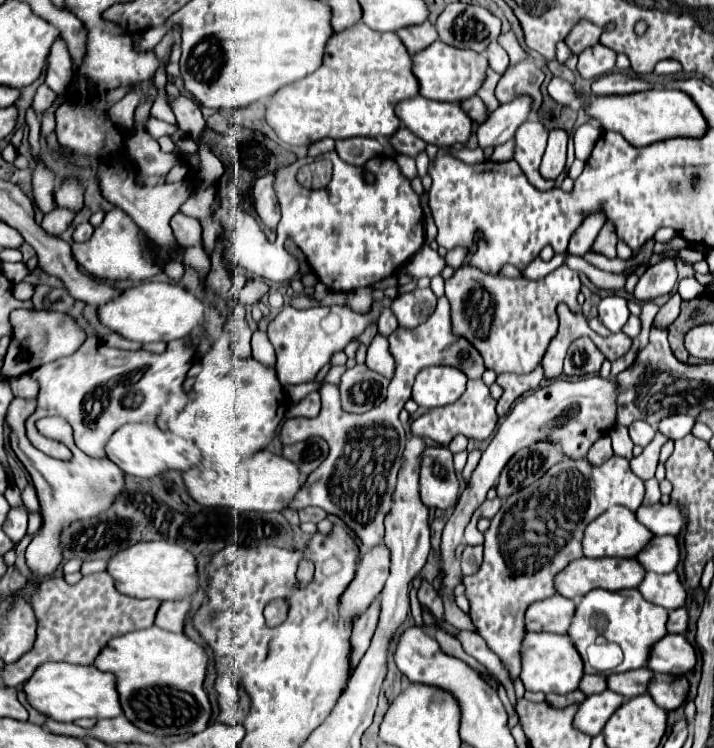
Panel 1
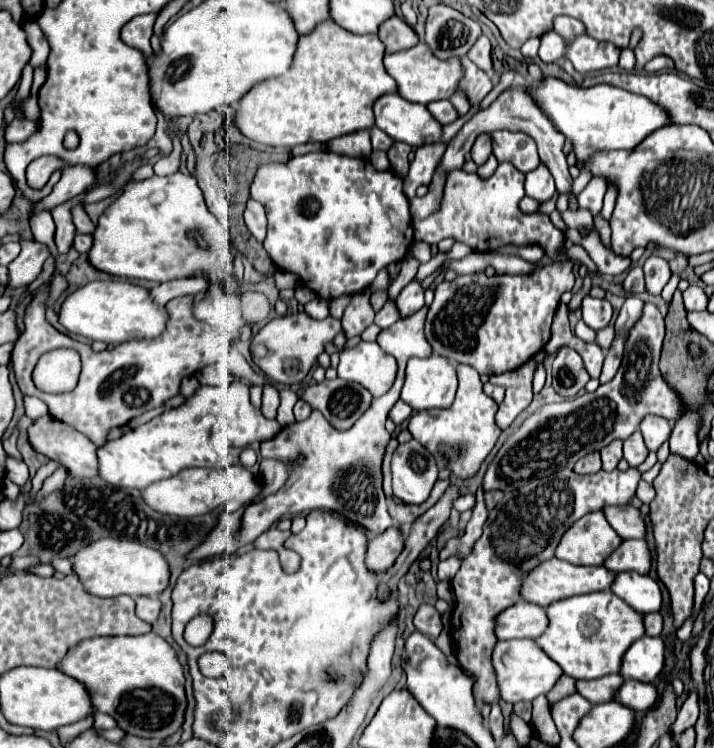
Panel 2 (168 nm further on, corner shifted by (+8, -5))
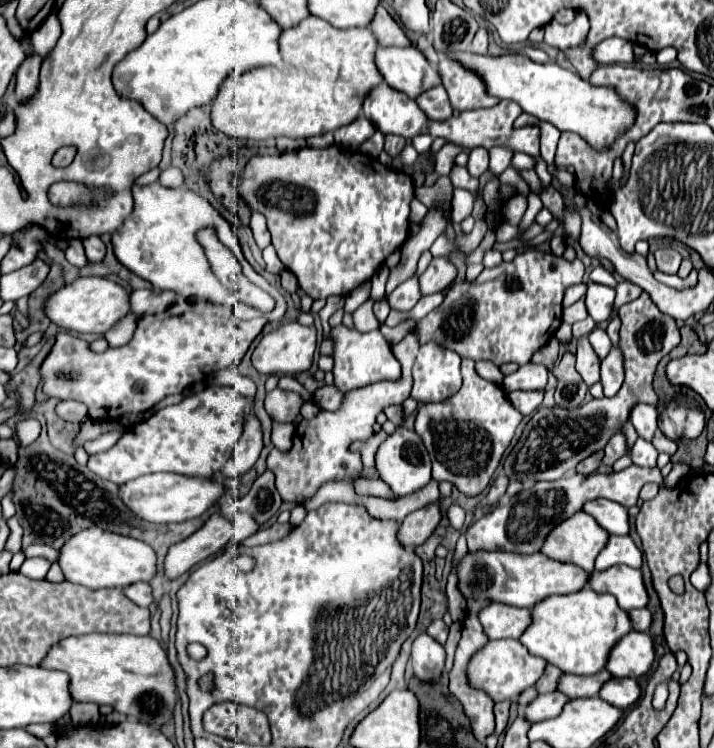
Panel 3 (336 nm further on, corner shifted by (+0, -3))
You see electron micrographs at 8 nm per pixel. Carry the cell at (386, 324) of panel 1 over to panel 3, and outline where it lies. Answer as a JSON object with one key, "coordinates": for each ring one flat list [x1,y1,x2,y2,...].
{"coordinates":[[411,277,407,279,405,283,401,283,389,297,389,307,395,309,395,311,411,311,413,305,421,299,421,293,419,293,419,285,417,285,417,277]]}

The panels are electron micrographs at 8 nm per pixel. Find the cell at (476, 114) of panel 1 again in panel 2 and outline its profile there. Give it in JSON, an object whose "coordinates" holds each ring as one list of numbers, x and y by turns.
{"coordinates":[[449,99,431,101,431,103,427,103,427,109,429,109,429,113,431,113,441,125,447,125,447,123,451,123,451,121,457,119,457,111,455,111,455,107,451,105]]}

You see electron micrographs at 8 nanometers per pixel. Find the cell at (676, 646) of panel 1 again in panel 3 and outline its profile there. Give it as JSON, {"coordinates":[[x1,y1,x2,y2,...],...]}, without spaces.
{"coordinates":[[631,631,611,651,607,669,613,677,643,677,655,663,655,643,649,633]]}

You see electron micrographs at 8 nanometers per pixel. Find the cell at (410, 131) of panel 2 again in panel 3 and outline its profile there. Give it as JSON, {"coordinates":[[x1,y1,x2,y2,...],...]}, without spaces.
{"coordinates":[[387,83,377,85,367,95,363,103,363,115,385,135,393,133,405,139,413,139,427,133,427,115,419,111,419,105,413,99,401,91,395,91]]}

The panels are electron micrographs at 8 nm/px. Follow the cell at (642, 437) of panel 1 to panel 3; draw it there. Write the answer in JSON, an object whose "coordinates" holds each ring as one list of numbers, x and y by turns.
{"coordinates":[[637,439,635,441,635,447,631,447,631,459,635,465,641,465,641,467,655,467,655,461,657,461,657,451,655,447,651,447,649,441,645,439]]}

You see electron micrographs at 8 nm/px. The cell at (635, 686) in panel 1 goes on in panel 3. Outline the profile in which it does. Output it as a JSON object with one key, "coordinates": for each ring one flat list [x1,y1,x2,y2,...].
{"coordinates":[[605,669,605,671,599,671,595,675,589,675,589,677,581,677,581,675,563,675,559,679,559,691,563,691,565,695,571,695,573,699,577,697,597,697,603,683,607,679,611,679,613,675]]}

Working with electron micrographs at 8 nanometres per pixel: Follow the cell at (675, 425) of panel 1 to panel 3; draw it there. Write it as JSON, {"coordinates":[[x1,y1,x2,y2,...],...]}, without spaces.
{"coordinates":[[635,405,631,409,631,423,635,427,635,431,639,433,639,437,643,437,645,441,651,441,655,431,659,429,659,413,655,407,651,405]]}

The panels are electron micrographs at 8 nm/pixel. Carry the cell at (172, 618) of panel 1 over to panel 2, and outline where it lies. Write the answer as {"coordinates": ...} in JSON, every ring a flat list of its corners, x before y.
{"coordinates":[[135,597,135,603,137,603,137,615,143,621,153,623,159,617,161,601,157,597]]}

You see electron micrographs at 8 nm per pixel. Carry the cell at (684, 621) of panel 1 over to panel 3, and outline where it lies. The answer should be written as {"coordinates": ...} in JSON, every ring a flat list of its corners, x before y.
{"coordinates":[[633,609,629,615,631,615,633,627,635,627,637,631,649,631,649,629,651,629,653,615,651,615,649,609]]}

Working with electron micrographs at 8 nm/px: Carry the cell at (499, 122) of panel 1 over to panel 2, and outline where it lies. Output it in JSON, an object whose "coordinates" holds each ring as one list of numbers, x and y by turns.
{"coordinates":[[479,135,477,141,473,143,471,159,473,159,477,165,483,165,489,155,491,155,491,141,487,141,487,135]]}

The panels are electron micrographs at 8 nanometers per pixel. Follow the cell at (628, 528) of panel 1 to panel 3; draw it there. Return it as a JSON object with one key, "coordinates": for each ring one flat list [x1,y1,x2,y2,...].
{"coordinates":[[579,511,549,533,541,553,563,563,579,565,591,573,599,551,603,551,607,545,607,539,607,531,603,531,603,527,599,527,591,515]]}

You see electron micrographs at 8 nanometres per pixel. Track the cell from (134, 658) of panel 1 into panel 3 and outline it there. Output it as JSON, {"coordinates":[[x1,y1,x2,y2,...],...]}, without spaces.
{"coordinates":[[89,633,67,637,51,647,41,667,69,673,75,701,109,705,127,715,131,721,141,721,159,729,173,721,173,711,179,701,175,669,171,667,161,643,151,635,137,637]]}

